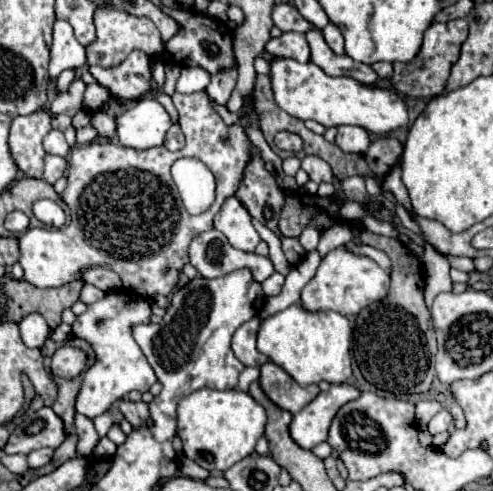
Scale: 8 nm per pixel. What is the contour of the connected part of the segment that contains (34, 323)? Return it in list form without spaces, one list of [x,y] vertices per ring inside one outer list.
[[[34,312],[34,314],[28,314],[20,322],[20,334],[22,334],[22,342],[28,348],[42,348],[46,338],[50,336],[50,328],[48,328],[46,320]]]

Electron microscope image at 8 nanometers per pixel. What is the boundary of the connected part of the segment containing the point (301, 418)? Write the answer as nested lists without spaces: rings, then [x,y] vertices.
[[[332,384],[330,390],[320,392],[306,408],[294,414],[290,434],[296,444],[310,450],[324,442],[338,408],[350,400],[356,400],[360,394],[362,392],[352,384]]]

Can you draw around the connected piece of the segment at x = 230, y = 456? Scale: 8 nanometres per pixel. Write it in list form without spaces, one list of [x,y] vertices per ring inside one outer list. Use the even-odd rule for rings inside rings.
[[[202,388],[178,402],[176,434],[184,444],[184,454],[206,470],[228,470],[254,452],[258,438],[264,434],[266,412],[246,392]]]

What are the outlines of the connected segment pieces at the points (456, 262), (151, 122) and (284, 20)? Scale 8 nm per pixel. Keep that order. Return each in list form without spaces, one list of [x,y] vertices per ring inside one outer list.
[[[446,256],[446,260],[450,262],[450,266],[462,270],[462,272],[472,272],[474,270],[474,262],[472,258],[458,258],[458,256]]]
[[[144,96],[132,110],[116,118],[116,134],[120,144],[126,148],[150,150],[164,144],[170,124],[164,106],[150,96]]]
[[[282,2],[282,4],[276,4],[274,6],[272,20],[274,20],[274,24],[282,32],[290,32],[290,30],[310,32],[310,30],[314,30],[314,26],[306,18],[300,16],[300,12],[296,10],[296,6],[294,4],[288,4],[288,2]]]

